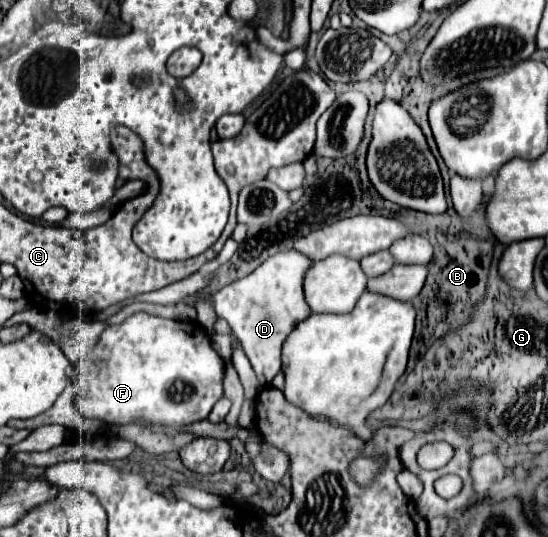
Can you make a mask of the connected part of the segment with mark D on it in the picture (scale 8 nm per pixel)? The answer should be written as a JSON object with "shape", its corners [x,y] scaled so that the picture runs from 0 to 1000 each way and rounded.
{"shape":[[[542,467],[505,471],[458,512],[407,534],[381,557],[396,590],[411,594],[440,635],[440,646],[476,717],[491,717],[495,706],[513,691],[513,642],[520,628],[568,587],[553,549],[553,512],[568,490],[571,486]]]}

